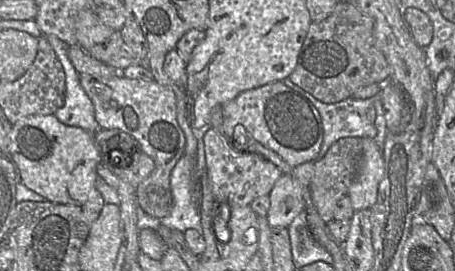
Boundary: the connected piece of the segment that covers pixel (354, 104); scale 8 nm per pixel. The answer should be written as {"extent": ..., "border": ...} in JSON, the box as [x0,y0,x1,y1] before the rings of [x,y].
{"extent":[312,91,382,158],"border":[[[382,91],[367,99],[350,97],[337,103],[324,103],[312,98],[323,128],[323,141],[318,158],[322,158],[332,144],[341,138],[374,138],[377,134],[374,123],[362,123],[361,115],[367,115],[369,108],[379,99],[382,99]]]}

